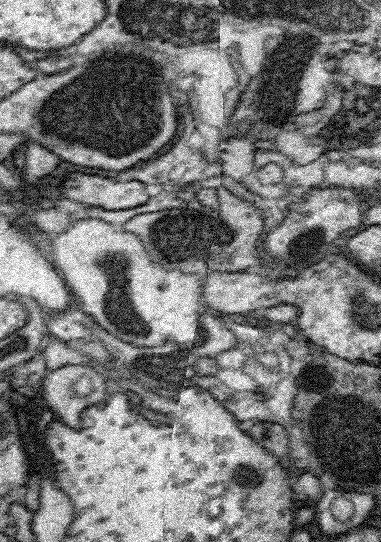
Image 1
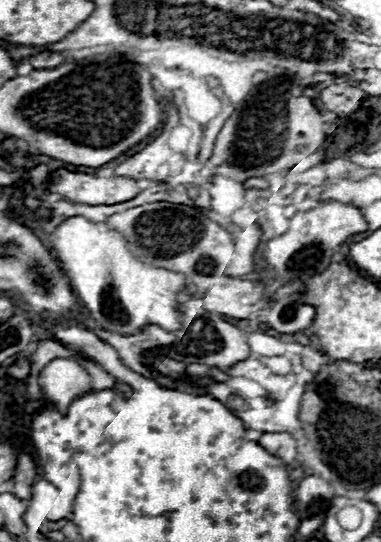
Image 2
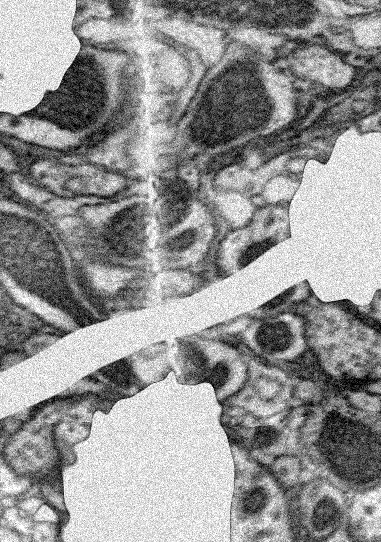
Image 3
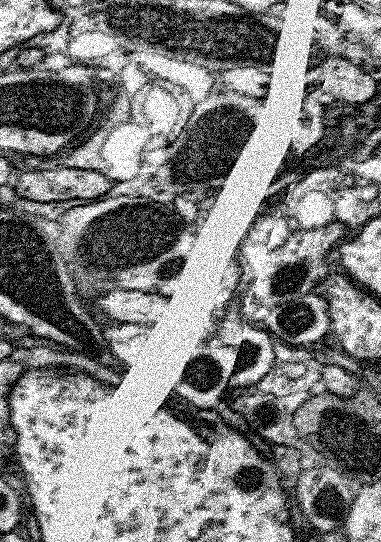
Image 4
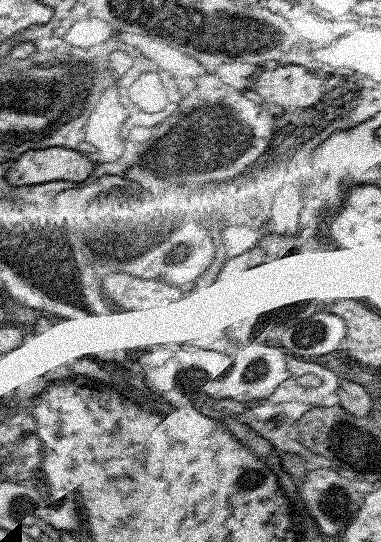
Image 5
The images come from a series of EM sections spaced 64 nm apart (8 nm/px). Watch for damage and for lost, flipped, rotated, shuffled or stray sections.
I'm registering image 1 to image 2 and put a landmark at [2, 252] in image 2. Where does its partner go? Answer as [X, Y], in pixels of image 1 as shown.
[10, 258]

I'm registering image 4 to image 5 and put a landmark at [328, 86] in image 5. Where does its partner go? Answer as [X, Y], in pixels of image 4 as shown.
[369, 83]

